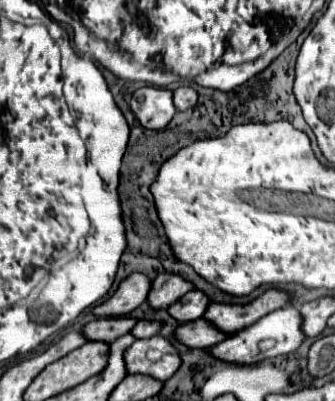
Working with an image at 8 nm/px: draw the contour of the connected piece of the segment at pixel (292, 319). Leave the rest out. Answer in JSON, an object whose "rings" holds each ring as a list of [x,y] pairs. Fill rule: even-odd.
{"rings":[[[284,306],[284,308],[274,310],[274,312],[266,314],[264,318],[260,318],[254,326],[230,334],[224,342],[220,342],[218,346],[212,346],[210,352],[216,358],[224,360],[224,362],[254,364],[254,362],[260,362],[264,358],[274,358],[274,356],[280,356],[280,354],[290,354],[304,340],[306,340],[306,334],[302,330],[302,314],[300,314],[300,310],[294,308],[294,306]]]}

